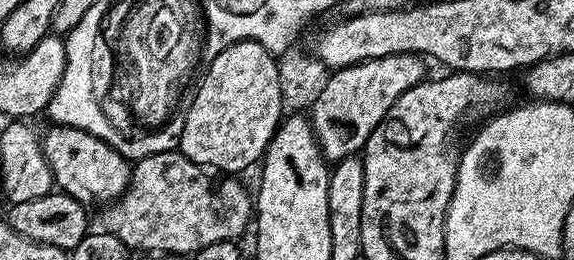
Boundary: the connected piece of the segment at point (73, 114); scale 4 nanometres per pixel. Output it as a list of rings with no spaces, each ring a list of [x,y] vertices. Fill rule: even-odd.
[[[67,60],[65,64],[73,64],[73,92],[69,92],[69,88],[65,88],[65,92],[56,88],[45,111],[46,115],[50,116],[52,123],[69,125],[72,128],[85,128],[89,134],[94,134],[101,141],[107,141],[113,149],[119,150],[130,162],[142,160],[143,157],[149,157],[151,154],[174,151],[180,147],[186,112],[194,101],[194,89],[187,88],[181,93],[176,112],[166,124],[155,130],[157,144],[153,144],[153,148],[149,148],[149,140],[153,140],[149,132],[139,134],[137,138],[124,138],[119,131],[111,128],[111,122],[105,116],[102,106],[95,100],[95,78],[93,76],[95,60]]]

